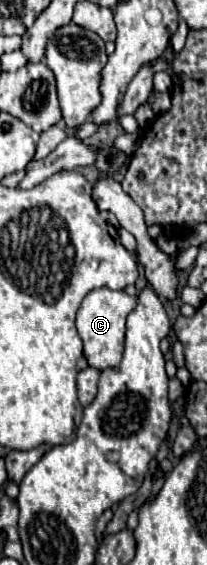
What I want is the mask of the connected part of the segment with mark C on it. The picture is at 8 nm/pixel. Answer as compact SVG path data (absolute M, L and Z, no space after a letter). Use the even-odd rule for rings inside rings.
M99 287L87 293L77 313L77 331L79 337L83 339L83 353L91 367L103 371L107 367L117 367L117 363L121 363L125 331L127 331L125 319L135 307L137 307L137 297L131 297L125 291L111 291L107 287Z

